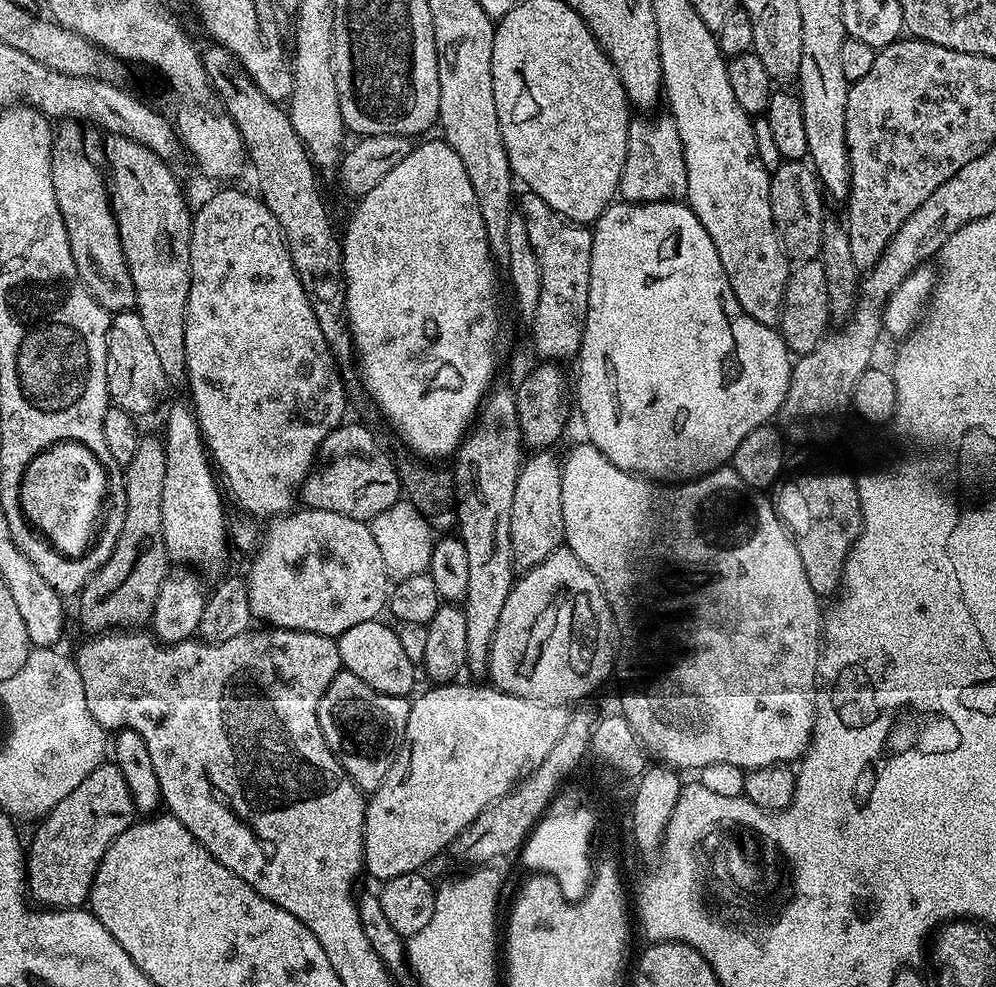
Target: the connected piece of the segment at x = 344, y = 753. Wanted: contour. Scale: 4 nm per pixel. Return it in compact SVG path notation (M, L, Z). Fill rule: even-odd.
M343 670L326 686L326 694L318 702L318 726L322 726L326 746L330 746L334 758L338 758L361 792L376 792L382 786L382 778L390 774L390 766L394 766L394 758L404 741L411 705L409 697L382 694L366 686L362 678Z

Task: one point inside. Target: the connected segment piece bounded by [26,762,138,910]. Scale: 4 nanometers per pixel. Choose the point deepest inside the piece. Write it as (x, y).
(70, 841)

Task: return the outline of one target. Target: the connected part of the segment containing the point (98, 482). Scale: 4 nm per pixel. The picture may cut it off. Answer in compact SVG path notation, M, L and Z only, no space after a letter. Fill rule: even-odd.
M52 438L40 446L22 466L16 482L16 504L20 520L30 536L56 556L80 558L88 554L108 530L108 508L112 496L112 474L108 462L82 438Z

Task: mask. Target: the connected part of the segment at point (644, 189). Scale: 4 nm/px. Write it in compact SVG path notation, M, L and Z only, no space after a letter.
M648 114L645 120L629 119L628 122L628 141L626 142L626 162L622 166L622 178L620 179L620 190L618 193L621 201L629 204L649 204L650 202L662 202L663 200L679 200L683 201L688 194L686 186L686 158L682 150L682 138L678 138L678 126L672 121L671 115L663 114L664 116L652 116L656 114Z

